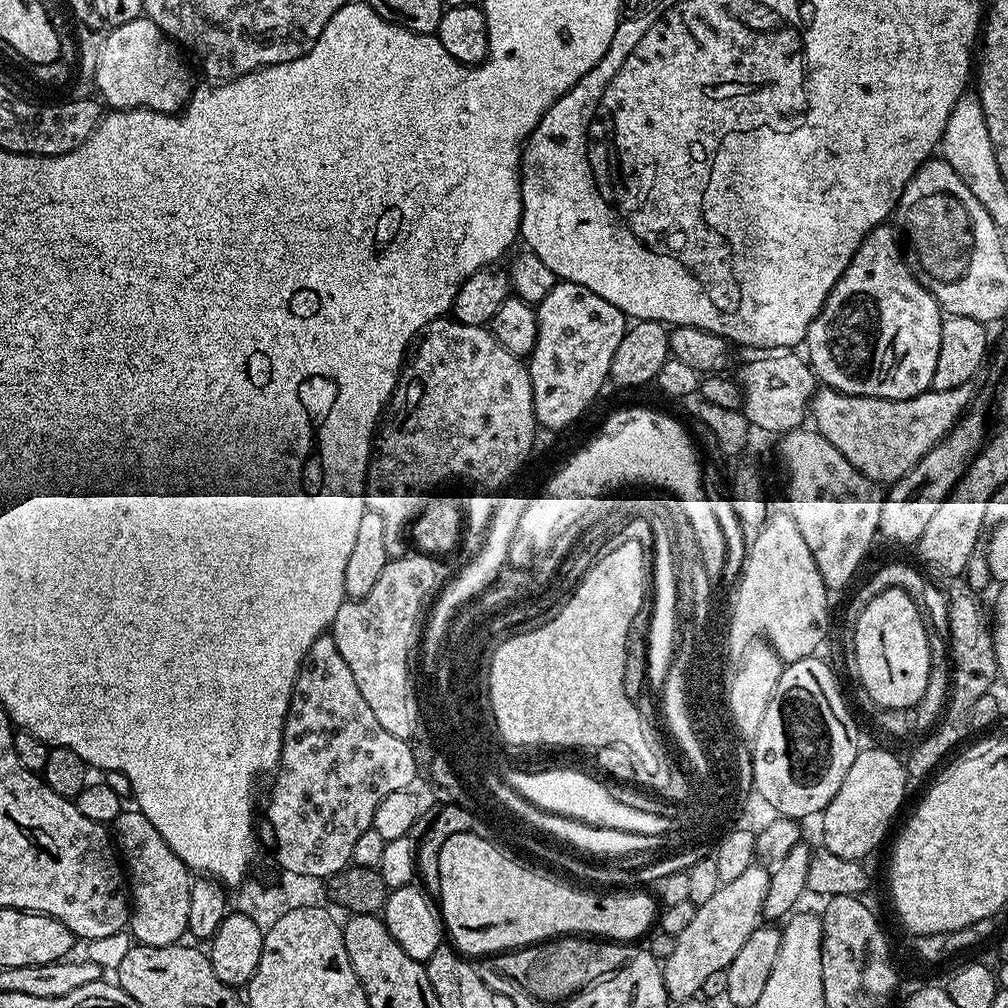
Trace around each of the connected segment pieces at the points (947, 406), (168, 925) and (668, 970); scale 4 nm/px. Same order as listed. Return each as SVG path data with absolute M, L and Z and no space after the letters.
M967 383L945 392L929 390L905 400L883 400L873 396L851 396L839 392L837 388L820 386L812 396L810 420L816 423L813 424L815 431L824 436L830 446L837 448L862 475L877 482L895 482L902 479L935 444L939 444L956 427L972 402L972 387L971 383Z
M122 810L110 824L110 828L116 831L116 836L120 839L126 876L130 881L130 904L134 909L130 932L139 943L168 948L171 944L183 941L188 932L190 872L143 812L131 811Z
M745 874L725 880L707 902L698 905L690 926L686 926L674 938L676 944L668 957L663 957L664 985L669 1001L691 1000L701 995L706 978L715 971L728 969L730 962L738 955L738 950L746 943L746 938L761 927L764 899L768 893L769 877Z

